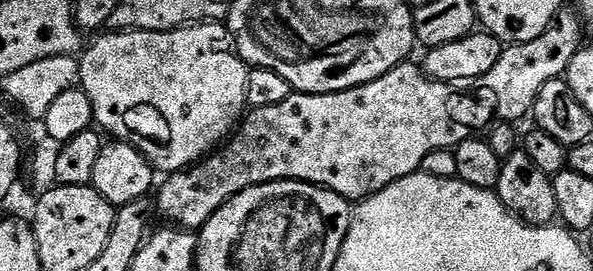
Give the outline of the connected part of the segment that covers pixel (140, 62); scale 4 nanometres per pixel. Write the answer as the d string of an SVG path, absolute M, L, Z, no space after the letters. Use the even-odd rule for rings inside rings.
M207 22L181 26L177 30L117 30L116 32L102 33L98 38L101 39L89 51L86 49L80 55L80 89L85 90L91 100L91 108L93 109L96 125L106 135L108 135L107 133L113 134L109 136L112 136L116 141L126 142L128 146L135 147L147 159L154 171L161 173L162 170L162 175L168 176L175 173L176 170L187 169L194 162L201 161L210 152L216 151L234 133L235 127L242 121L243 115L247 110L245 97L247 96L247 76L249 75L250 67L245 65L244 60L237 53L228 25Z

